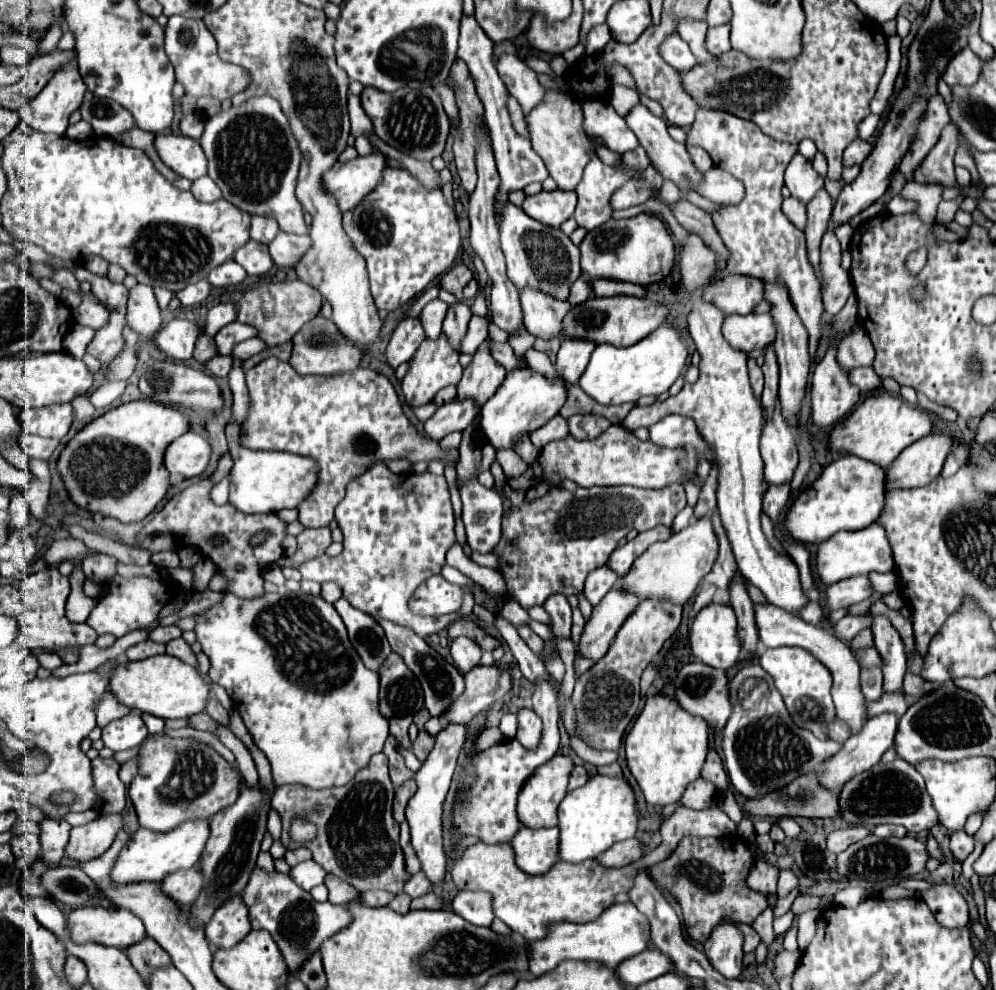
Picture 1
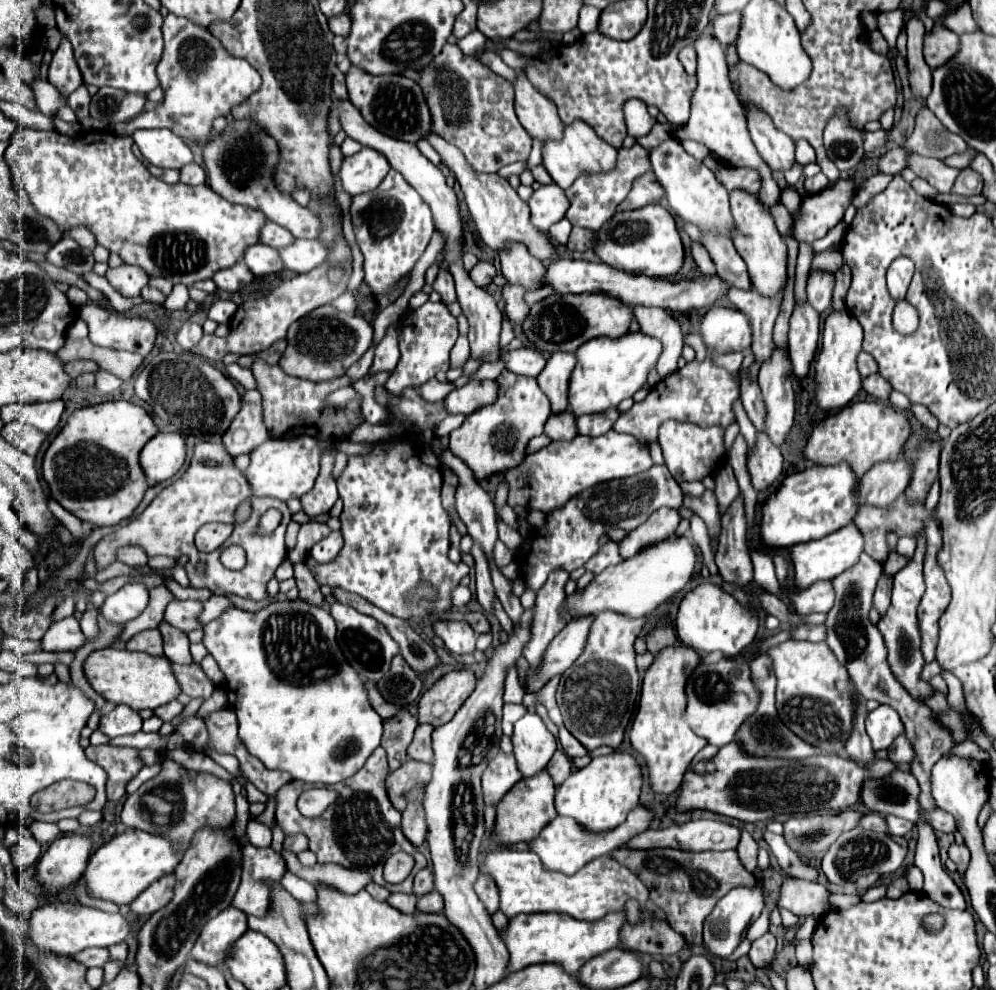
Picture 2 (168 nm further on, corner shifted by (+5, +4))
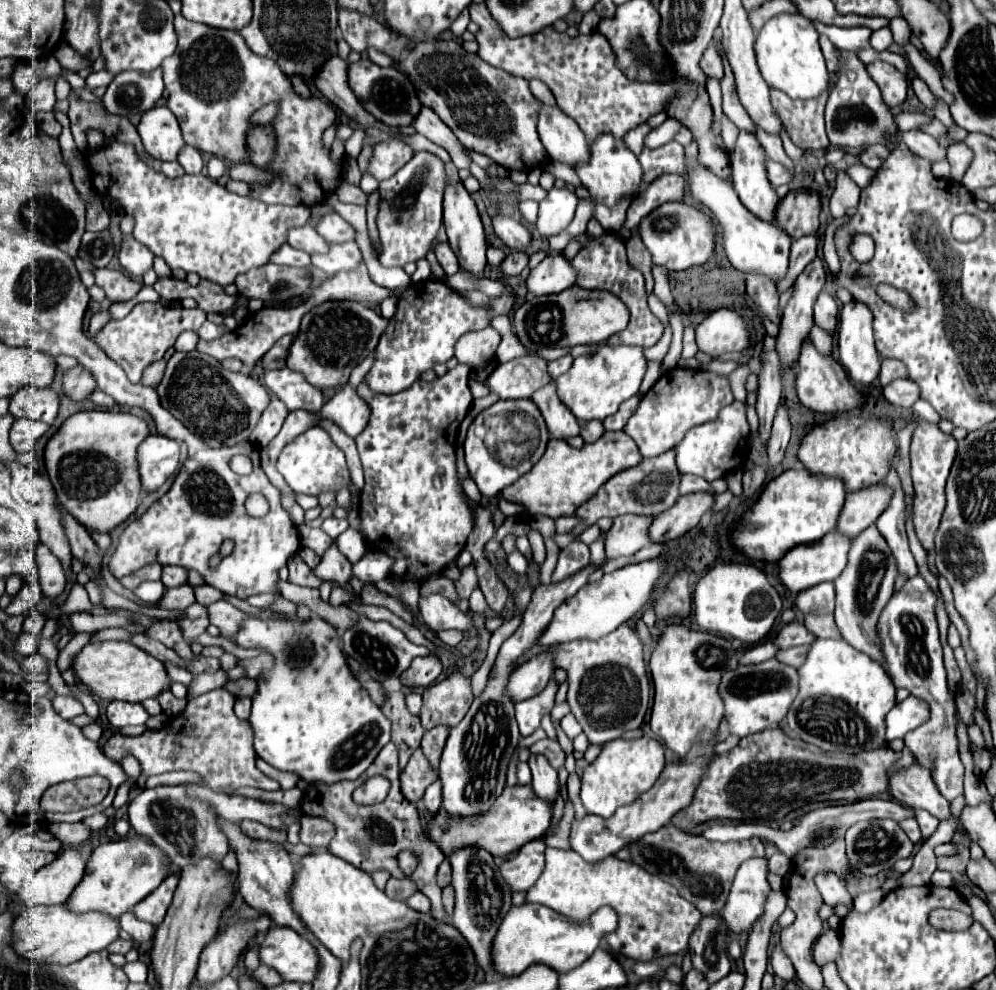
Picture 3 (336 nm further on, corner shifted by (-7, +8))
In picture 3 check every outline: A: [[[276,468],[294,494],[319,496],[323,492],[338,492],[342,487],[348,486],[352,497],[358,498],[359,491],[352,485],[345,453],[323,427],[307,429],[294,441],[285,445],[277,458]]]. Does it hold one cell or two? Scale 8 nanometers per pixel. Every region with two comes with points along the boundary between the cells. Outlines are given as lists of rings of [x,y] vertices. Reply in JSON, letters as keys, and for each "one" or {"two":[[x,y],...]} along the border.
{"A":"one"}

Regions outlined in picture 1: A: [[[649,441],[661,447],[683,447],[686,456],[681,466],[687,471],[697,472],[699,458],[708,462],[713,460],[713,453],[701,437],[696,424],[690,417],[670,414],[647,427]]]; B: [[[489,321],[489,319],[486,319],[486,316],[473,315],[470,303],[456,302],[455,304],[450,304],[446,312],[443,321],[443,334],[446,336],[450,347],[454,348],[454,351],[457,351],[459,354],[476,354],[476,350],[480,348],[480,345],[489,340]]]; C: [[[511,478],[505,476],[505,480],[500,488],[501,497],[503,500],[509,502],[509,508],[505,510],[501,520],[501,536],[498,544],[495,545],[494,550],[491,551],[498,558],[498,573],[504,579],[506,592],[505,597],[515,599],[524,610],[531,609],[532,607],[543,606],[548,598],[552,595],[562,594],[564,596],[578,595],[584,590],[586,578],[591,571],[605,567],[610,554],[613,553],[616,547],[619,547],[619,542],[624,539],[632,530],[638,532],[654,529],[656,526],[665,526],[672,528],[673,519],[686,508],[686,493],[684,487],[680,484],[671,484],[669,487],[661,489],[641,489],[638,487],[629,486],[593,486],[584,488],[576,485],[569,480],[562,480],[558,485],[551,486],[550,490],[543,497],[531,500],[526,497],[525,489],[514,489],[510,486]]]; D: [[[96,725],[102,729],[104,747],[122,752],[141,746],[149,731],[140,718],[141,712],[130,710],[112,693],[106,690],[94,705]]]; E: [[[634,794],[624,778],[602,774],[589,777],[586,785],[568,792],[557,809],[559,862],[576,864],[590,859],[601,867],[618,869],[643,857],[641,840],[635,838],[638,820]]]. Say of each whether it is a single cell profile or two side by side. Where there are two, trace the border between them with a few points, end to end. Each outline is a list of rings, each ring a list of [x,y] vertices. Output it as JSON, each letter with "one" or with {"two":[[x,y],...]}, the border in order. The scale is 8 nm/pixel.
{"A":"one","B":{"two":[[473,315],[469,319],[465,335],[461,340],[461,352]]},"C":"one","D":{"two":[[131,710],[124,716],[109,722],[102,729]]},"E":{"two":[[634,838],[619,840],[604,850],[596,859]]}}

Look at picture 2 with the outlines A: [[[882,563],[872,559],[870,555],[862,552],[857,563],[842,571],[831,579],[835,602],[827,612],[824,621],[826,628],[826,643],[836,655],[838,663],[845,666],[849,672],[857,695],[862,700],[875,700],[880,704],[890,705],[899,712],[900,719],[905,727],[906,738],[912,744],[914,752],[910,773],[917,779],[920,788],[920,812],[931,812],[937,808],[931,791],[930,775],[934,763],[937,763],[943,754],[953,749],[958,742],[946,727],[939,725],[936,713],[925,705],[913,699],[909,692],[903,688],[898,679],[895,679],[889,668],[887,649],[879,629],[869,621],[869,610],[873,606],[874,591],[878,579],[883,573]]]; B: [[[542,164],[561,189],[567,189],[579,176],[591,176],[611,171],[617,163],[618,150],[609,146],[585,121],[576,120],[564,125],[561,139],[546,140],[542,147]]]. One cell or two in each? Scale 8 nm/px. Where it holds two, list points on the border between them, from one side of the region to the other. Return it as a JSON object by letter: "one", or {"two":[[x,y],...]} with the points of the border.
{"A":"one","B":"one"}

